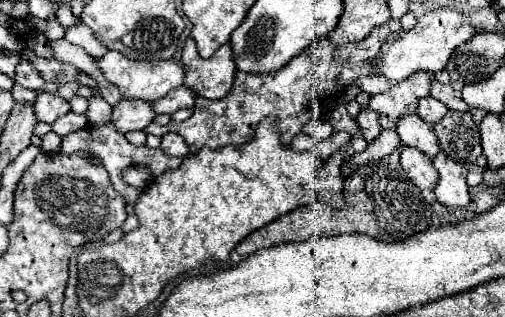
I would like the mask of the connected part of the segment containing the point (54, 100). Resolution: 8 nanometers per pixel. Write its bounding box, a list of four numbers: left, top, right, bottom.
[34,93,70,123]

